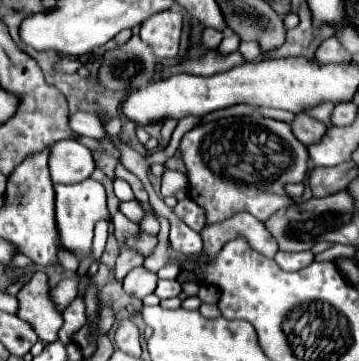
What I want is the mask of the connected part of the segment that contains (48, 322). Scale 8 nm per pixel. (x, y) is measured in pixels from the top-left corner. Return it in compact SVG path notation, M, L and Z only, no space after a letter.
M35 272L30 280L19 293L19 311L17 317L27 321L37 337L43 343L57 341L57 333L63 325L63 317L53 309L53 303L49 301L49 282L45 273Z

